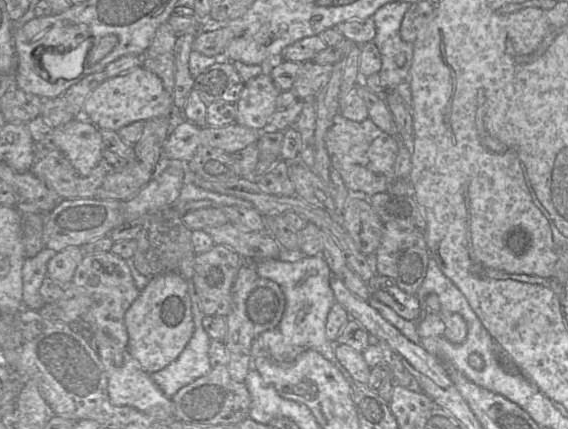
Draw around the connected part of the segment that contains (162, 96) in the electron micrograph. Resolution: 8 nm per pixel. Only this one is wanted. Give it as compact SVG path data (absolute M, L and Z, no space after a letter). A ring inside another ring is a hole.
M135 67L99 85L85 100L82 117L99 129L117 132L132 123L168 117L171 113L172 103L162 80L143 67Z

